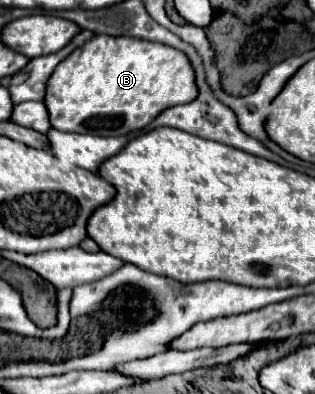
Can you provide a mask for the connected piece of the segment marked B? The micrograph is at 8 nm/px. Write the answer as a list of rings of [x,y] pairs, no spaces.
[[[95,35],[83,47],[77,47],[67,55],[47,81],[45,107],[49,113],[51,127],[59,131],[91,133],[91,135],[127,135],[131,131],[147,127],[165,107],[189,103],[197,97],[197,85],[189,59],[177,49],[165,47],[163,43],[133,39],[133,37],[109,37]]]

